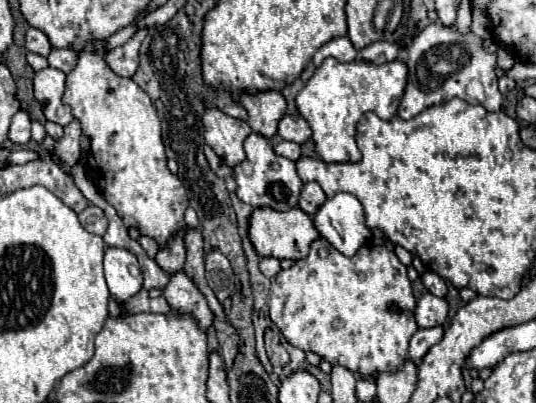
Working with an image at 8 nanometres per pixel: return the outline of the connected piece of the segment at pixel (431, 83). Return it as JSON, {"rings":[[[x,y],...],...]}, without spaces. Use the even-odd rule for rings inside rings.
{"rings":[[[429,24],[419,36],[413,38],[409,46],[409,60],[407,60],[409,80],[407,80],[405,96],[399,106],[399,116],[409,120],[419,112],[423,112],[425,108],[433,104],[441,104],[443,100],[451,100],[453,96],[467,100],[465,86],[473,78],[477,78],[485,86],[485,94],[487,94],[485,108],[489,112],[499,112],[503,98],[497,88],[497,74],[495,74],[497,50],[499,46],[491,38],[487,38],[483,44],[483,40],[473,32],[459,34],[453,26]]]}

